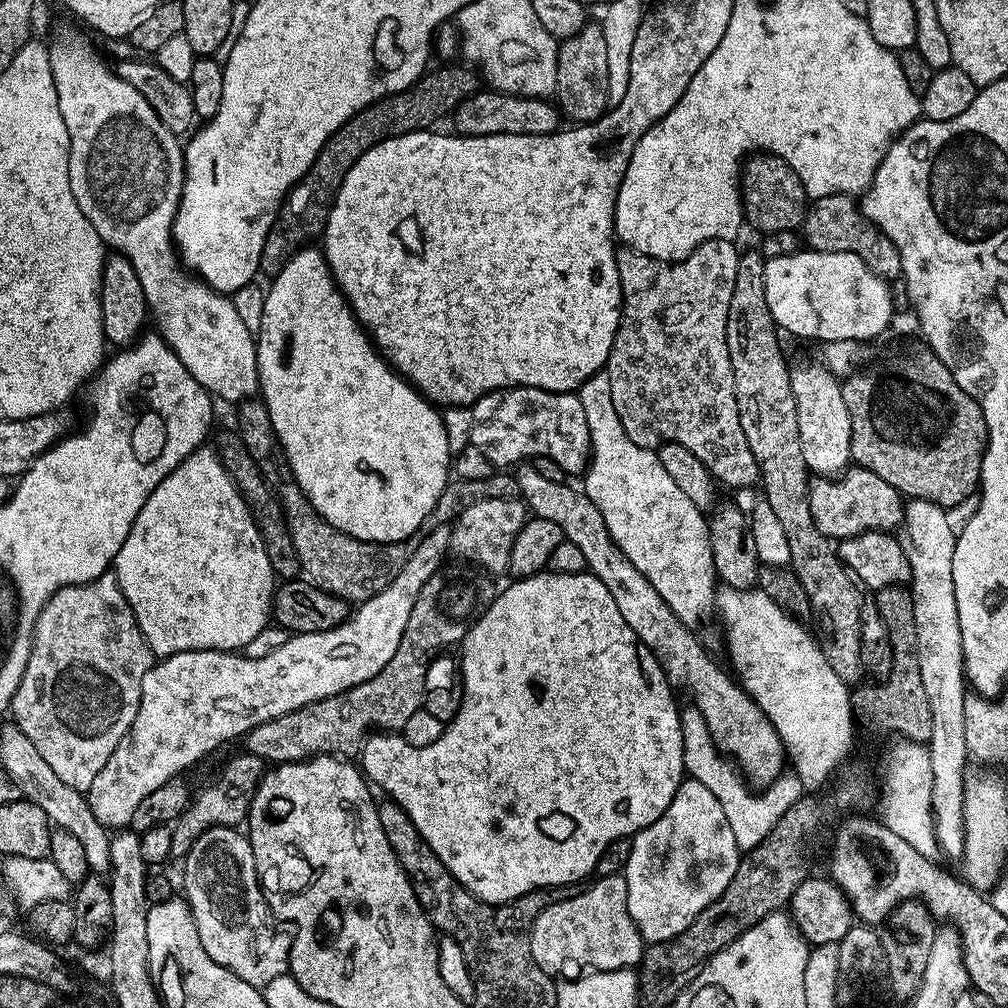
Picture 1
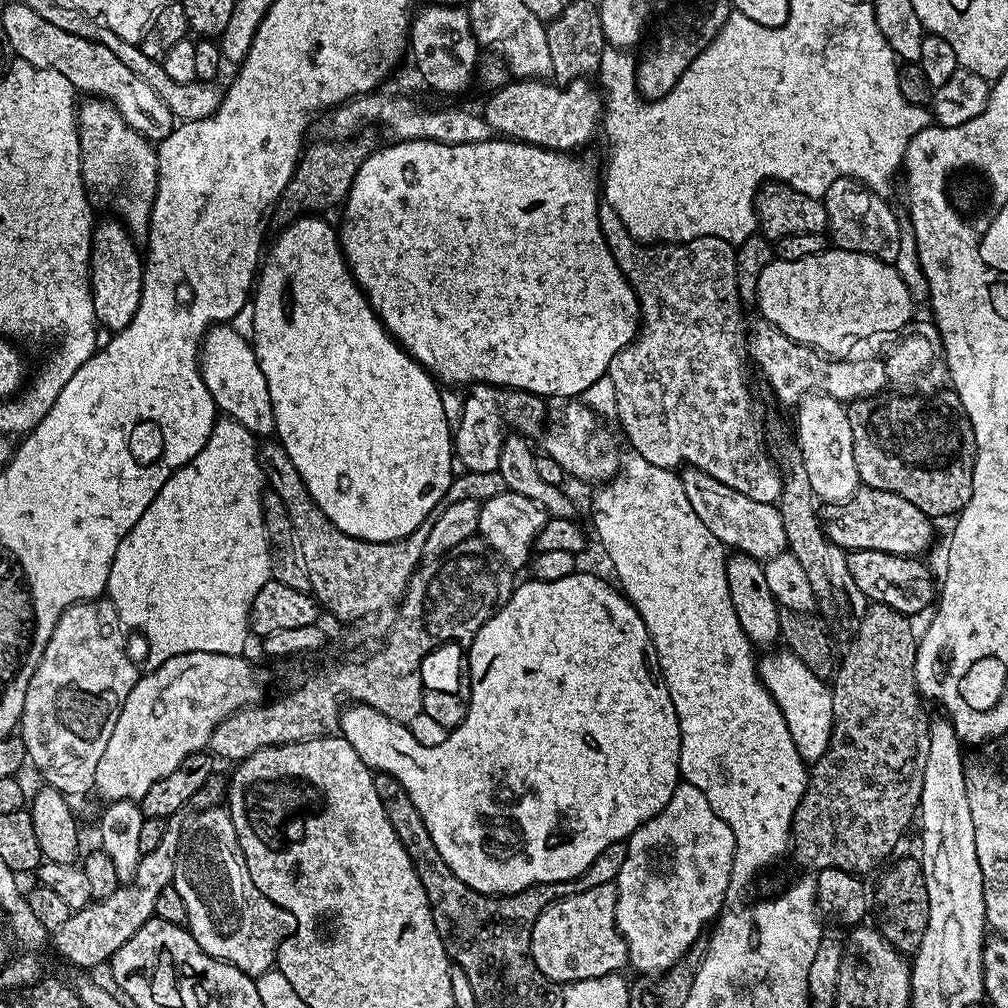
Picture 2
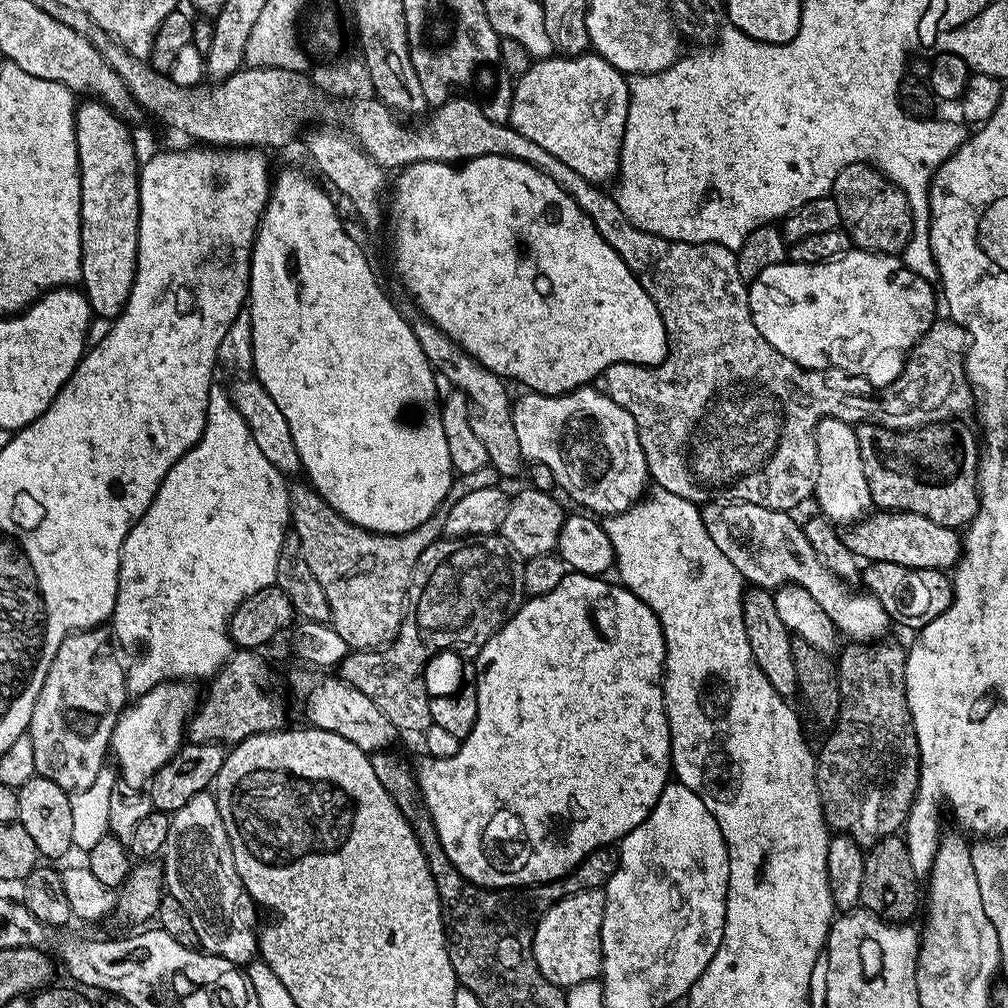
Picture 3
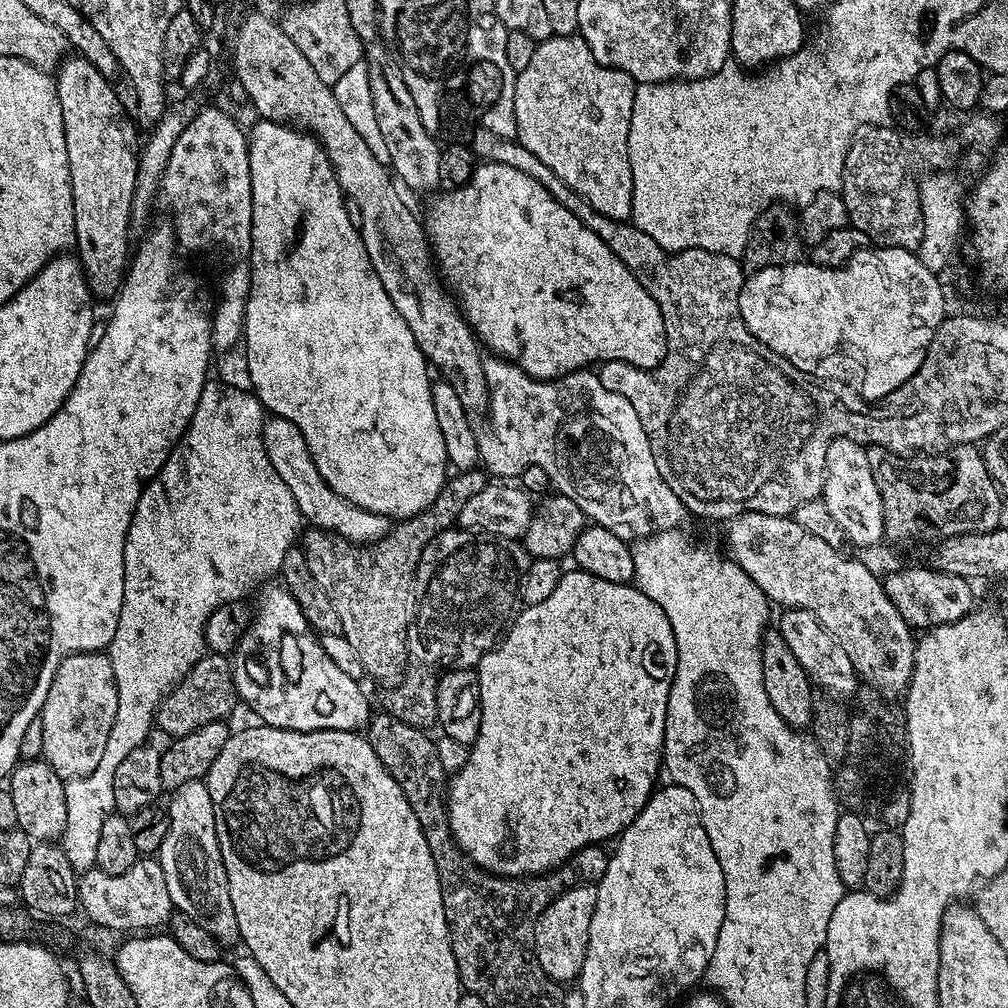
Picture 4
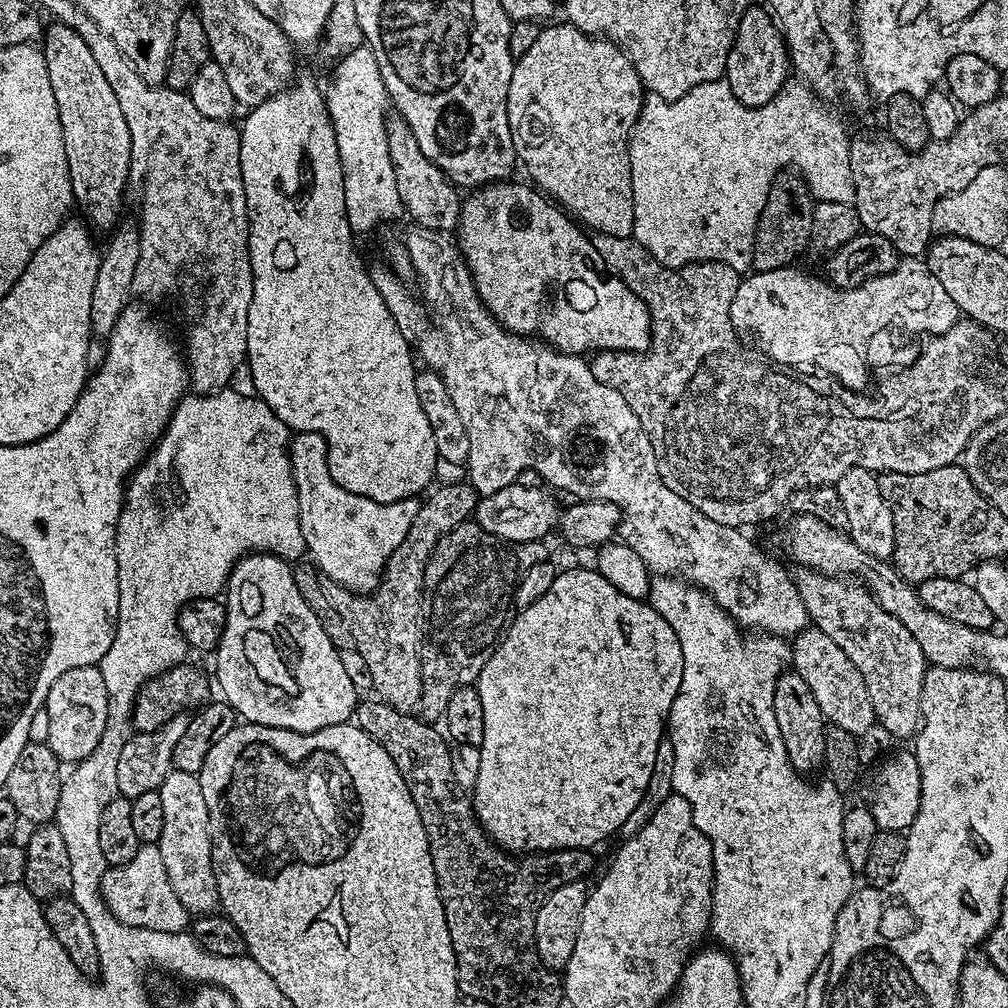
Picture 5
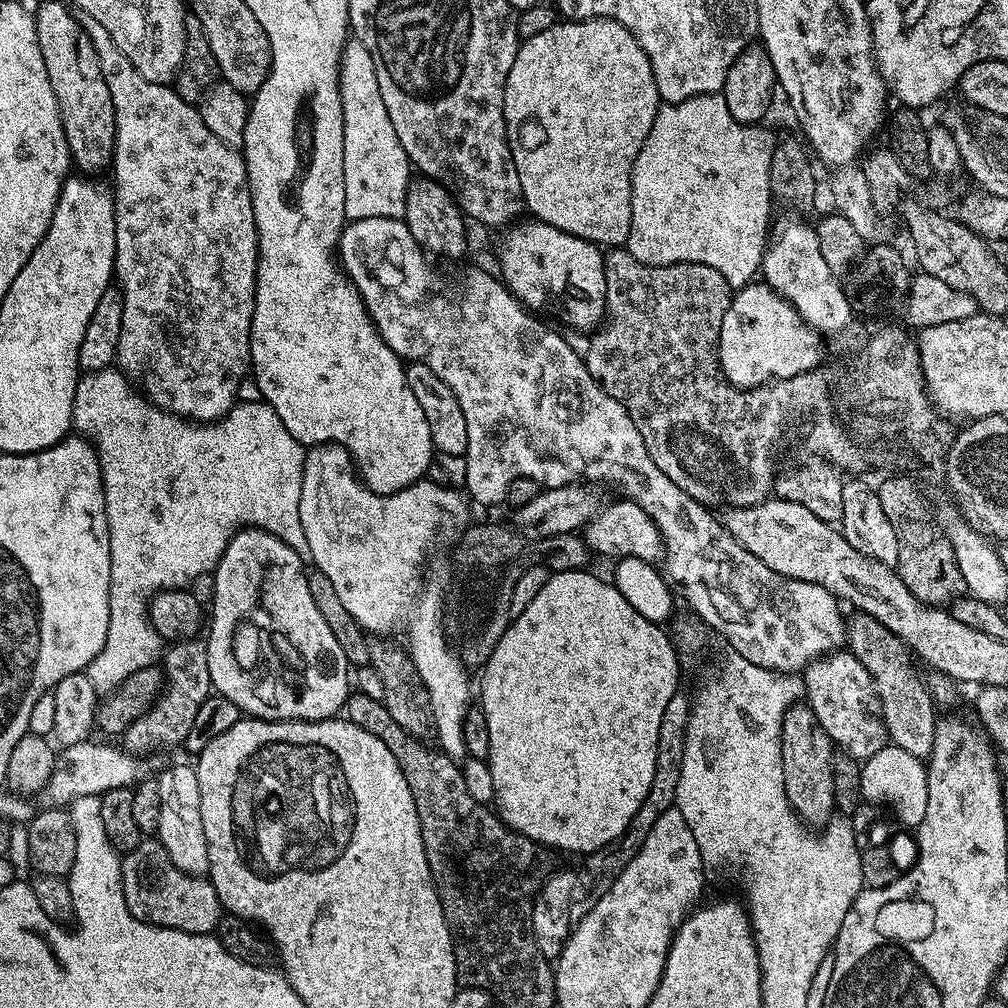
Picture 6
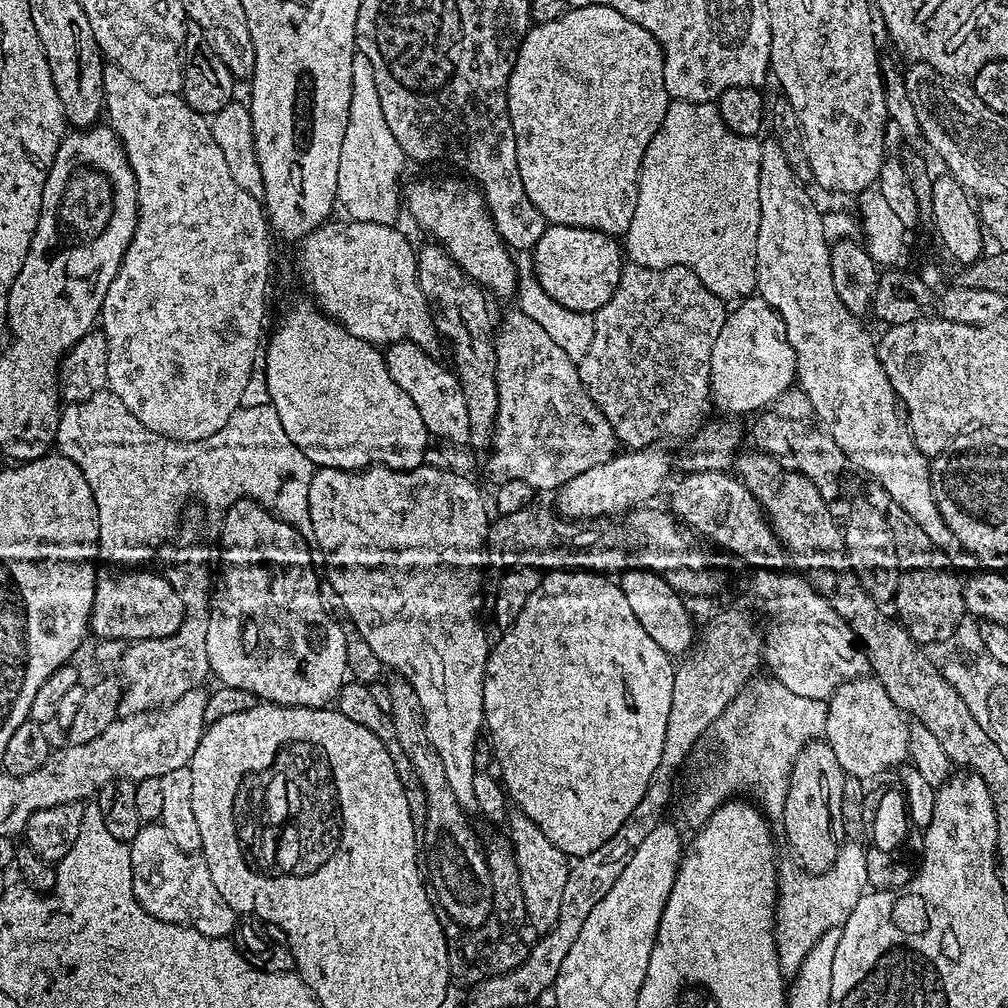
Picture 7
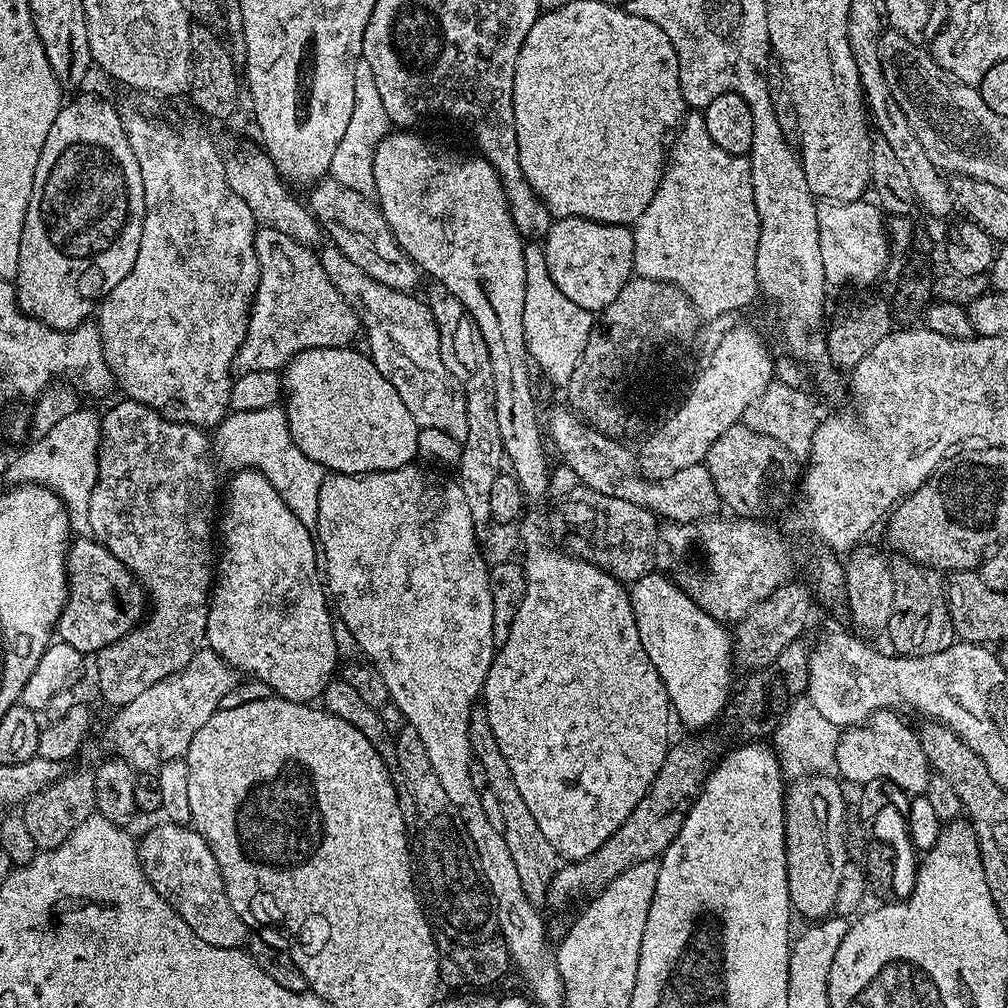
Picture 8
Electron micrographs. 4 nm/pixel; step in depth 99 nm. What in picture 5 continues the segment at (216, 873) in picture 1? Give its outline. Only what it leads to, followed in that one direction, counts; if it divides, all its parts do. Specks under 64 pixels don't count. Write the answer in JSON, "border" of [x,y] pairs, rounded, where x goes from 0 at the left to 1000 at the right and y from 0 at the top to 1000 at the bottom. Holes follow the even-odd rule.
{"border":[[[170,765],[161,776],[158,785],[161,804],[165,804],[165,819],[161,819],[158,843],[161,855],[165,855],[165,867],[173,887],[190,907],[210,907],[215,904],[218,888],[210,858],[210,832],[206,826],[204,792],[200,792],[200,780],[193,766]]]}

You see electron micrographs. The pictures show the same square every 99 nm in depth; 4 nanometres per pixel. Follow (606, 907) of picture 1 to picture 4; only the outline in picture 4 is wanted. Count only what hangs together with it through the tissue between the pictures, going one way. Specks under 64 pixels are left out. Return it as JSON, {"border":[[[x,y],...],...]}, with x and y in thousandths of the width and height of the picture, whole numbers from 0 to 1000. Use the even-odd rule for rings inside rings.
{"border":[[[591,878],[573,879],[564,885],[553,889],[541,905],[536,908],[532,917],[532,949],[534,958],[548,972],[561,974],[570,973],[577,962],[581,950],[581,938],[585,931],[585,911],[589,911],[589,895],[593,895]]]}

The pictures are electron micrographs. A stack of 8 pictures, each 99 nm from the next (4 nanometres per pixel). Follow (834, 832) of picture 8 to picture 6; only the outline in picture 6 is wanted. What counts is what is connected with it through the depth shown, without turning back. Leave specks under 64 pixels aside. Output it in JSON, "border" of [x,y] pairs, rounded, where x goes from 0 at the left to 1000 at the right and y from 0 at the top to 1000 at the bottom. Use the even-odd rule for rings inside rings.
{"border":[[[791,696],[780,704],[776,712],[776,772],[780,780],[780,792],[790,809],[798,814],[799,818],[820,818],[830,805],[827,790],[827,739],[819,724],[815,724],[815,716],[812,716],[812,708],[800,696]]]}

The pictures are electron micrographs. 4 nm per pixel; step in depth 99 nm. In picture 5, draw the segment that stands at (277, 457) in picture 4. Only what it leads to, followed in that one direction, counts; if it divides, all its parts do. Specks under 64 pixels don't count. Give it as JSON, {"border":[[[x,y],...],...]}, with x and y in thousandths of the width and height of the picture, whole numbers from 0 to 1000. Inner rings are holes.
{"border":[[[295,428],[289,434],[286,453],[296,490],[300,534],[305,551],[310,551],[309,559],[330,579],[338,579],[354,589],[372,588],[385,555],[399,542],[403,530],[407,530],[418,497],[410,494],[371,498],[339,486],[339,482],[327,474],[325,439],[314,429]]]}

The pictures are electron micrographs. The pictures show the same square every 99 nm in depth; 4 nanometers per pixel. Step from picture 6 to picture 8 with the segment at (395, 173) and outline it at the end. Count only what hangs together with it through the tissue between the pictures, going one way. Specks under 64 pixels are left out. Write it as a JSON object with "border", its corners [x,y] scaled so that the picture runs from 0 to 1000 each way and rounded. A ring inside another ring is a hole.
{"border":[[[358,63],[351,73],[351,110],[347,112],[347,125],[343,125],[343,133],[339,133],[339,141],[335,141],[335,149],[331,149],[331,157],[327,161],[328,178],[335,180],[347,188],[355,188],[355,192],[368,195],[373,188],[371,181],[371,153],[387,130],[383,108],[379,106],[379,97],[375,97],[375,85],[371,85],[371,72],[367,65]]]}

